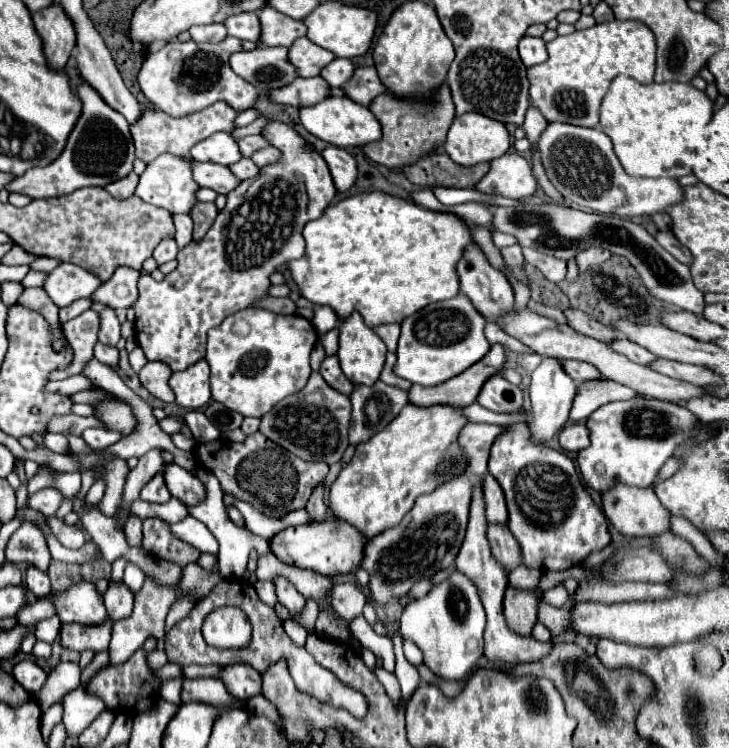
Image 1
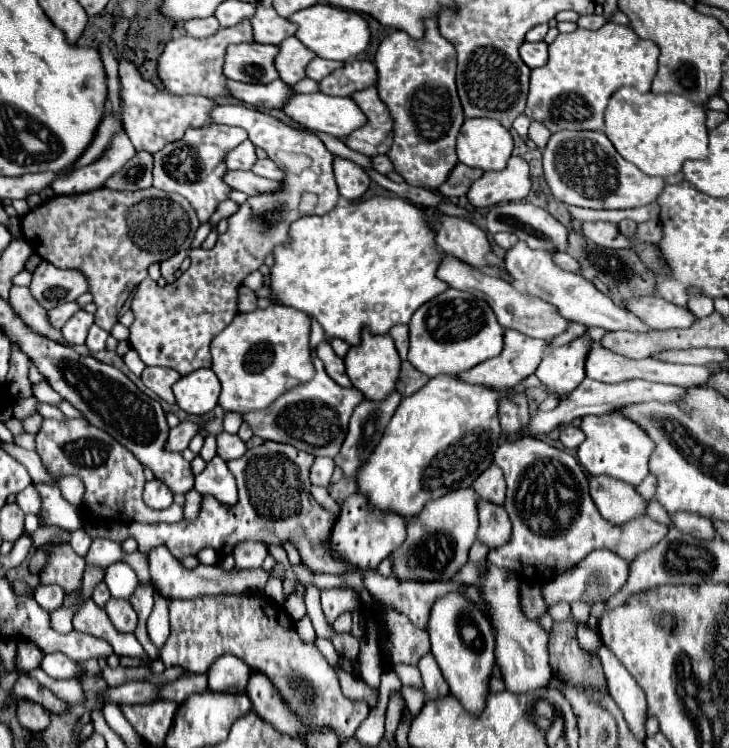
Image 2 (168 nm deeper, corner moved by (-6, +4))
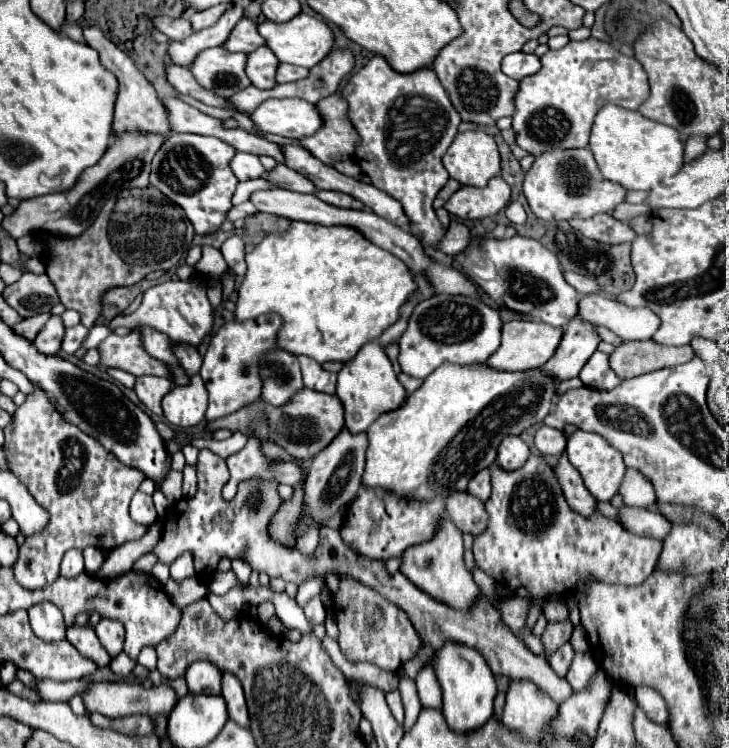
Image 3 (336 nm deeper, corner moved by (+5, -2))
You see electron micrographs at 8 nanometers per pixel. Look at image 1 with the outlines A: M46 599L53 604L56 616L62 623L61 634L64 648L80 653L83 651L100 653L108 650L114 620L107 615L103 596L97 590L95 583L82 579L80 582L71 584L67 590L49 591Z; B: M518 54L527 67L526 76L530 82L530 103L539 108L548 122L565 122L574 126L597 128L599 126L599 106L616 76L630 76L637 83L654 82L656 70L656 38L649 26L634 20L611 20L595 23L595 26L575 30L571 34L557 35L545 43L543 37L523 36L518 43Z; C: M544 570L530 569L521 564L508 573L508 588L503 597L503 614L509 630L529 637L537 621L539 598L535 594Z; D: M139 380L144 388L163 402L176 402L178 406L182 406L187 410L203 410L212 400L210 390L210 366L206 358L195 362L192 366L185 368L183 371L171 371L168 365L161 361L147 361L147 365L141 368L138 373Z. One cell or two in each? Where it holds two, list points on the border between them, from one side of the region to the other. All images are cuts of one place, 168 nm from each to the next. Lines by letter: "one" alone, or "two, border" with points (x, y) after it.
A: two, border (107, 615), (98, 624), (82, 624), (78, 622), (62, 624)
B: two, border (546, 43), (547, 57), (541, 63), (527, 67)
C: two, border (508, 586), (512, 585), (518, 589), (531, 589), (534, 593)
D: two, border (173, 371), (168, 377), (168, 385), (173, 392), (175, 401)

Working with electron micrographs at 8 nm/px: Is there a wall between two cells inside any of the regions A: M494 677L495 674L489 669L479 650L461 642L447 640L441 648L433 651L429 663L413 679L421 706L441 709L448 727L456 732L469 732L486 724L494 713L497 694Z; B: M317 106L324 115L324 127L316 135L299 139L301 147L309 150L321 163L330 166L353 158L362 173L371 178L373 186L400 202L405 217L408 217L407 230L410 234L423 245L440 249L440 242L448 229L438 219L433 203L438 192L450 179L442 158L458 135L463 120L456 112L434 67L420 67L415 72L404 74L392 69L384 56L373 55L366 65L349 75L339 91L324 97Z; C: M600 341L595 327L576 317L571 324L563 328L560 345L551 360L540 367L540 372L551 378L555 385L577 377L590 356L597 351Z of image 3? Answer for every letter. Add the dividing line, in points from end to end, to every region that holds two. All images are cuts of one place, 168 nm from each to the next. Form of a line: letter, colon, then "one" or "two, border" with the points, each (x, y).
A: two, border (429, 663), (441, 691), (441, 709)
B: two, border (340, 90), (347, 101), (348, 119), (359, 135), (353, 157)
C: one

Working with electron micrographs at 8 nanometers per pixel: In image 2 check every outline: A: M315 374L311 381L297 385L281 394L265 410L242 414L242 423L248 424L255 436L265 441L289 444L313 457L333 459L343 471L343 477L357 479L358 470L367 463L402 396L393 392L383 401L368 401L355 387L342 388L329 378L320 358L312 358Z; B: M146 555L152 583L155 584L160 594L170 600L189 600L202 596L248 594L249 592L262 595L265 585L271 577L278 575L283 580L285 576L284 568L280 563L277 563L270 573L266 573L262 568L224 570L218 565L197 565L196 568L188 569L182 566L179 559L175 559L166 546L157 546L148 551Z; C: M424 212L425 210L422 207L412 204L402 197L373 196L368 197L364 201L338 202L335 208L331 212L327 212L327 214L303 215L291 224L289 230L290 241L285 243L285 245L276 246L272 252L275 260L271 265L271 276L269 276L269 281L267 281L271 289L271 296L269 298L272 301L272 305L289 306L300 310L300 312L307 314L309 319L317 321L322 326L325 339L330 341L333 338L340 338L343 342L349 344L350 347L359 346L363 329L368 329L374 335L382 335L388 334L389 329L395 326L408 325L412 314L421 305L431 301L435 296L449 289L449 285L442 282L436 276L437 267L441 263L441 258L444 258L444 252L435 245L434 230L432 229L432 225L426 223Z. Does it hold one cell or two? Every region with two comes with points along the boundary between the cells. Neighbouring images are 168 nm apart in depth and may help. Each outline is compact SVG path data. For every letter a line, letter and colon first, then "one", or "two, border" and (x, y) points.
A: two, border (364, 399), (352, 410), (346, 435), (338, 453), (333, 459)
B: one
C: one

